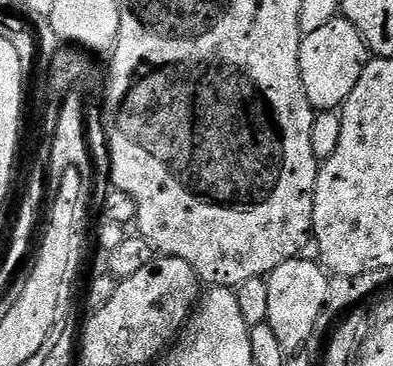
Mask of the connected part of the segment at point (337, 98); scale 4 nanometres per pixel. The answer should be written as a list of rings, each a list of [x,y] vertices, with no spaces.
[[[335,16],[317,31],[305,33],[300,39],[300,75],[302,88],[317,112],[332,112],[343,107],[354,90],[354,84],[370,60],[368,45],[362,40],[358,28],[342,16]]]

